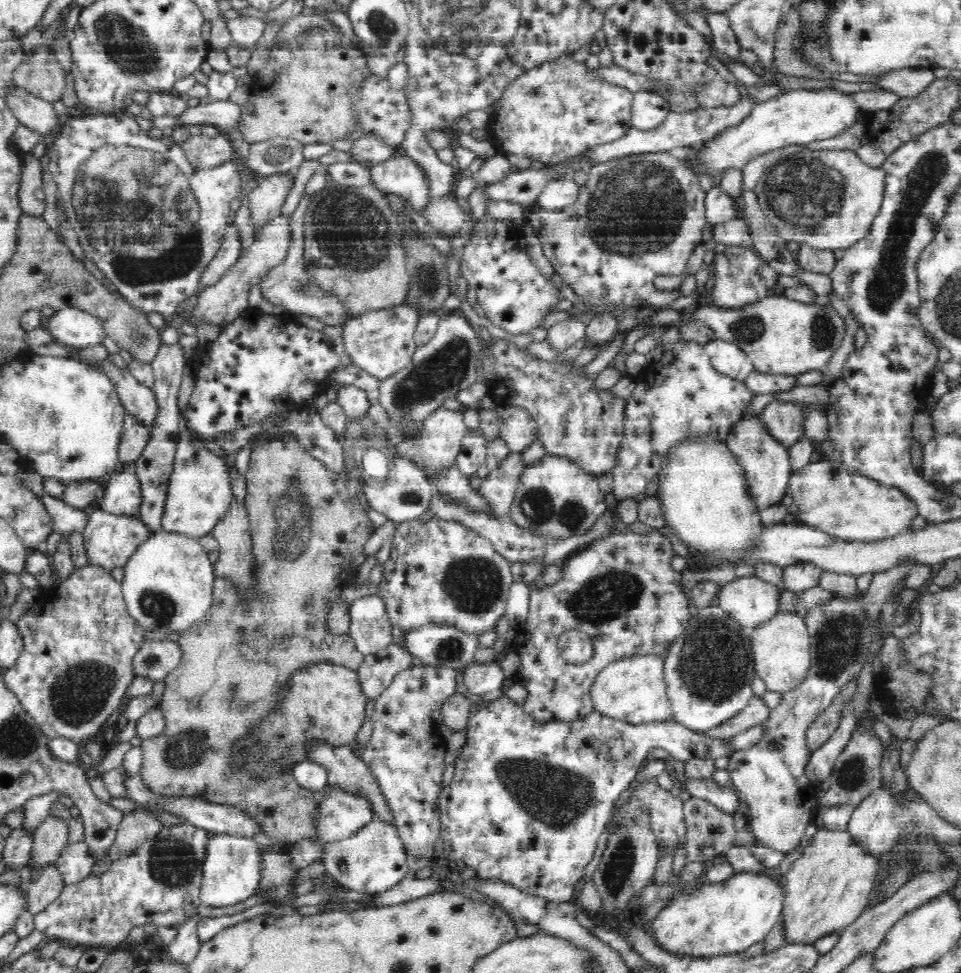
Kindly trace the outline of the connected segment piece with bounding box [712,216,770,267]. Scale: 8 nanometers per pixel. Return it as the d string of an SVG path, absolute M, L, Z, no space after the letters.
M737 216L736 218L732 218L730 222L724 222L724 224L714 226L712 236L717 243L722 243L726 246L734 245L752 249L752 251L760 257L760 261L762 261L764 265L770 267L769 260L761 256L755 249L753 239L751 238L751 232L744 218Z

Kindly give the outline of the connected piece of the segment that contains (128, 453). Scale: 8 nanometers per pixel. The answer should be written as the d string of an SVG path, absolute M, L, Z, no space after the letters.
M130 413L125 414L123 433L119 444L122 464L131 465L142 454L150 436L150 428Z

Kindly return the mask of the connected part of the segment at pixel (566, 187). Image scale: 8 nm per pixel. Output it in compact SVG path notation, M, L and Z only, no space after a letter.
M572 178L553 182L544 189L536 202L536 207L550 212L564 210L578 200L580 189L581 186L574 183Z

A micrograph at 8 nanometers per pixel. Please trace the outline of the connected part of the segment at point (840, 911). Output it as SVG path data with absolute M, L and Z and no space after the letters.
M819 830L802 857L785 874L782 913L784 945L814 945L831 934L840 934L866 910L879 864L863 854L846 832Z

